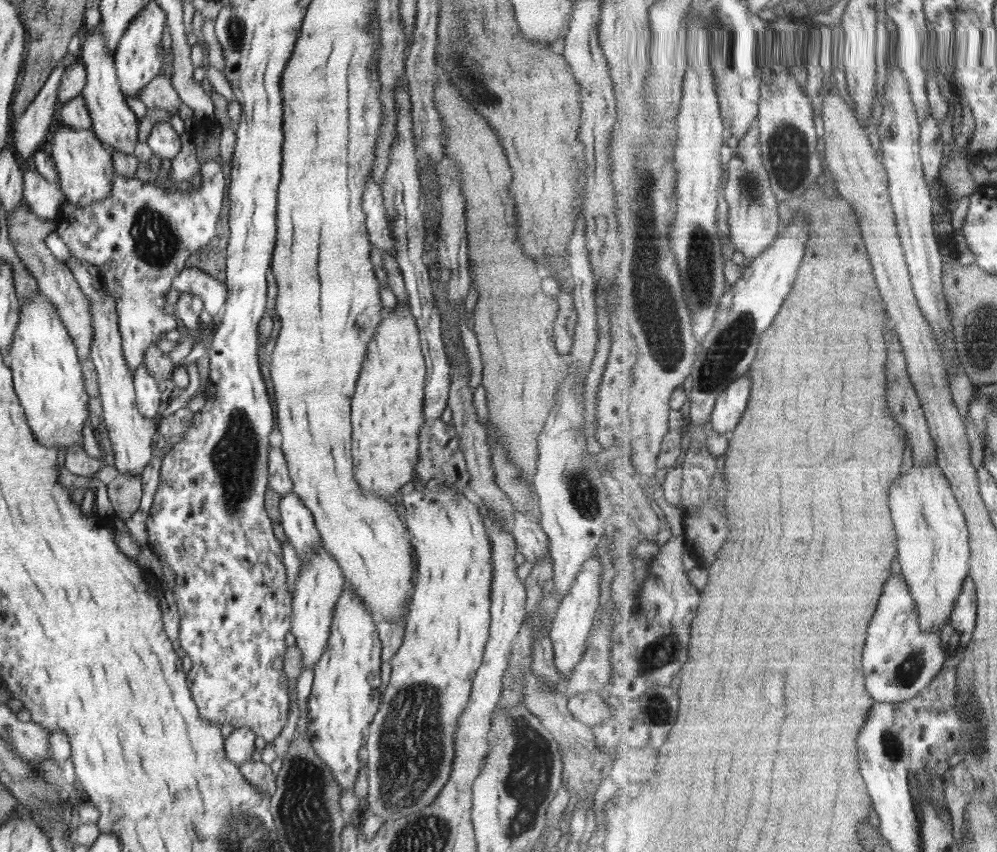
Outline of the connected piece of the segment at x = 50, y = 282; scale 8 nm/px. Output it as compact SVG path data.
M25 200L6 219L12 246L30 274L37 280L39 293L56 307L62 322L66 325L67 333L76 345L78 358L80 360L89 358L93 341L90 301L80 291L80 285L76 282L73 272L50 252L44 241L50 232L57 230L58 222L42 220L37 214L34 214Z

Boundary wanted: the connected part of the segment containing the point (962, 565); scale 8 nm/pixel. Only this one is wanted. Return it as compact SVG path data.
M917 464L901 480L897 480L892 491L892 509L896 521L899 540L899 561L914 598L921 611L922 629L943 629L953 614L959 598L963 595L966 581L973 573L973 542L966 510L960 505L958 494L954 491L952 481L939 464Z

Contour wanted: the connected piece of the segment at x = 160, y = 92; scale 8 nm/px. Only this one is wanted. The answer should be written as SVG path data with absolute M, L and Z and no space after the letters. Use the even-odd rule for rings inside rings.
M161 74L156 76L155 80L146 84L146 88L142 88L140 99L147 108L161 108L168 110L173 115L178 114L178 107L181 100L178 92L172 87L171 80L164 78Z

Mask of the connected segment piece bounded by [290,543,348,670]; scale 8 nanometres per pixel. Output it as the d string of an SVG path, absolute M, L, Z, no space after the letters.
M322 543L316 547L314 554L310 554L300 564L300 574L298 574L295 584L290 632L296 638L297 647L303 658L303 666L313 670L313 666L326 650L334 607L348 582L340 570L338 562L330 558L330 552L327 552Z

